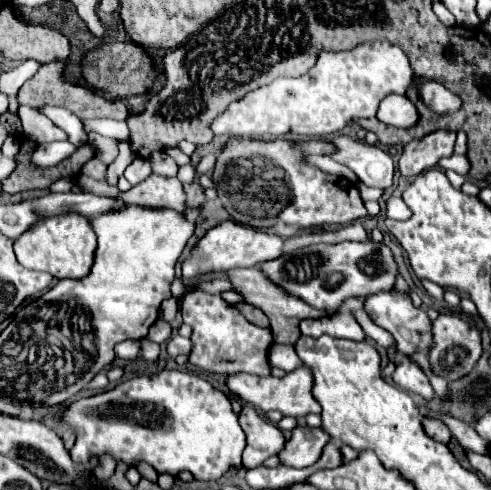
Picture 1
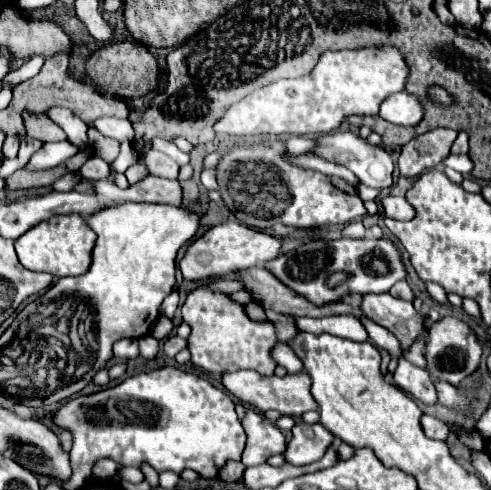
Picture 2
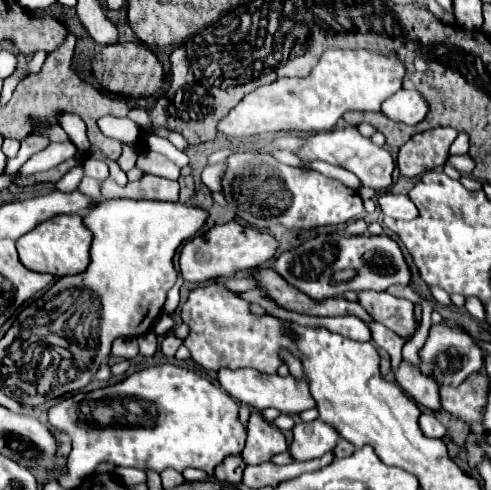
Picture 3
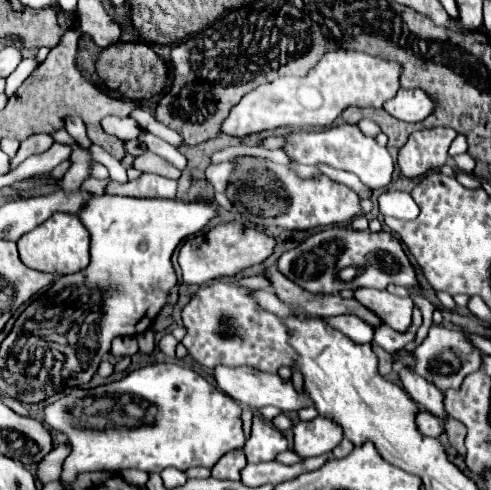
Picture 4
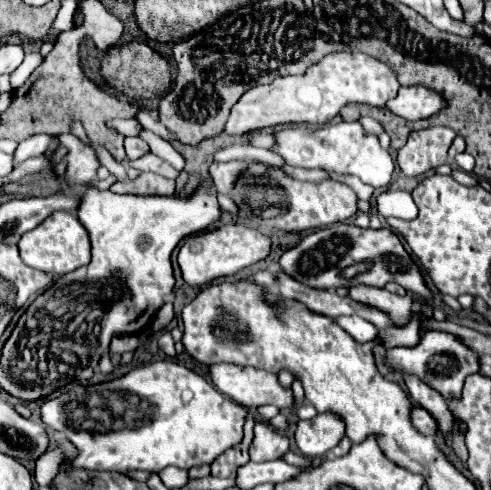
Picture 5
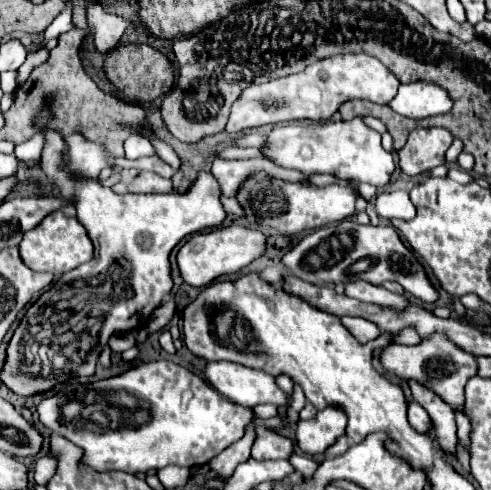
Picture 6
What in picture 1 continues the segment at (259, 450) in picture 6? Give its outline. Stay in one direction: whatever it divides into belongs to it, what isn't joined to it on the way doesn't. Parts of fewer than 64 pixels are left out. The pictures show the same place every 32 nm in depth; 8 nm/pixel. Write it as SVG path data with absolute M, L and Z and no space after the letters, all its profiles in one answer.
M244 406L240 414L240 426L246 432L248 444L242 454L244 468L256 468L266 458L274 456L284 448L284 434L278 430L276 424L266 420L258 410L252 406Z

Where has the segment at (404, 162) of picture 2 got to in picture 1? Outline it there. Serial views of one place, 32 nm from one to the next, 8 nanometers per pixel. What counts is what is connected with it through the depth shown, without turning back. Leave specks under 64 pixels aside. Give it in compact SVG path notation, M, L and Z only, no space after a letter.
M434 130L418 140L412 140L404 146L398 160L398 170L402 176L418 176L428 168L434 168L440 158L450 156L456 142L456 132L452 130Z

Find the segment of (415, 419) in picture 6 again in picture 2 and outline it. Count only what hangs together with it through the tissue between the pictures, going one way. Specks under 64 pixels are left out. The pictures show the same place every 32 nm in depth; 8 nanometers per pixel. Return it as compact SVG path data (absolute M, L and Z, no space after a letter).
M424 414L424 416L420 418L420 424L422 424L422 430L424 430L424 434L426 434L428 438L446 440L446 436L448 436L448 426L446 426L444 422L440 422L438 418Z

